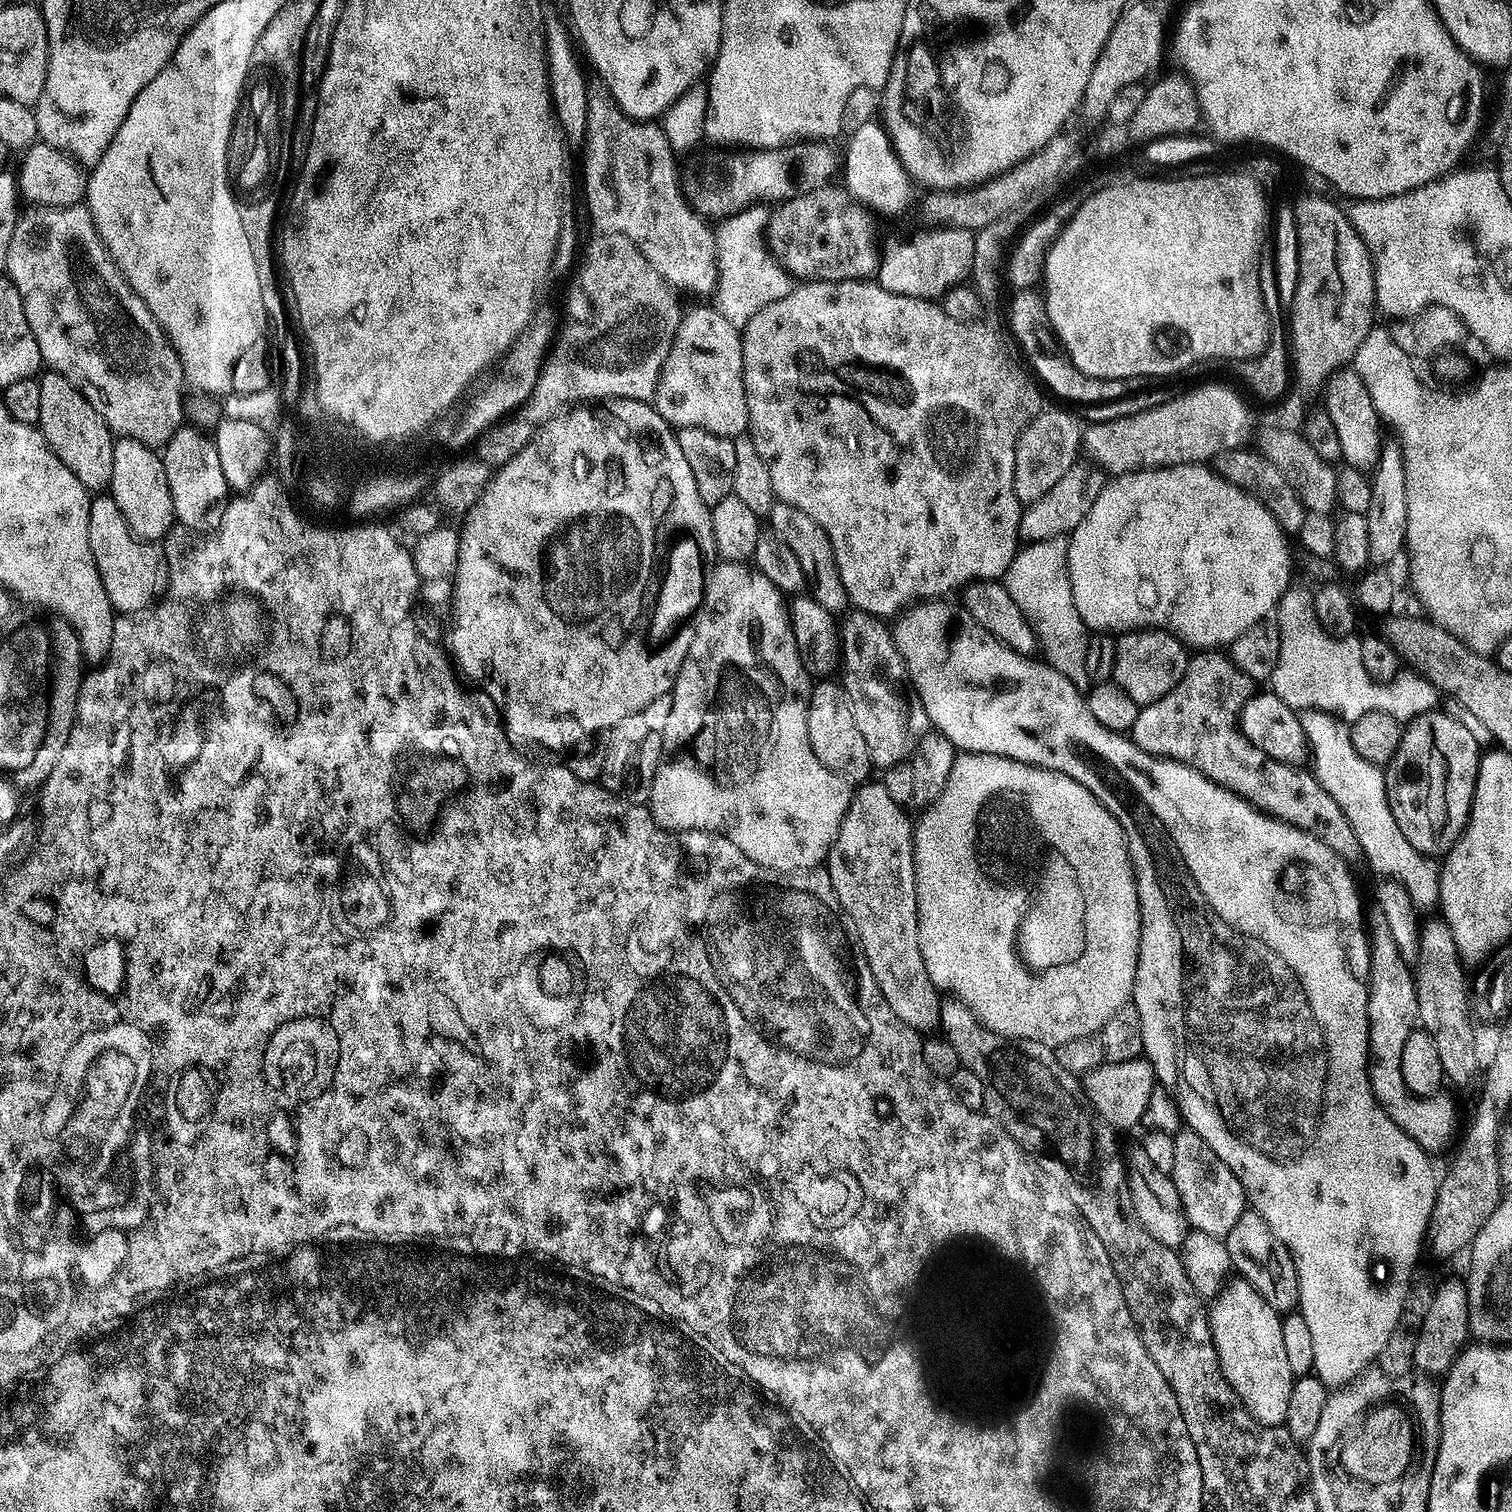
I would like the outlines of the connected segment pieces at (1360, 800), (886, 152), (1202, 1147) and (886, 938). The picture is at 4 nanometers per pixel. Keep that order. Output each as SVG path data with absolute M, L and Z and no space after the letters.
M1313 710L1303 713L1300 721L1308 739L1310 771L1322 790L1338 802L1342 814L1346 814L1346 822L1350 822L1350 830L1354 830L1354 838L1358 838L1360 856L1368 859L1369 866L1380 878L1403 886L1406 894L1410 894L1413 908L1435 909L1440 903L1440 864L1414 850L1414 846L1406 842L1406 834L1398 830L1398 822L1394 822L1388 801L1385 769L1379 763L1362 758L1362 754L1354 750L1349 725L1337 717Z
M871 120L853 129L849 136L851 138L842 156L842 184L845 191L870 212L896 216L904 211L910 204L914 182L899 160L886 129L879 121Z
M1184 1130L1175 1137L1174 1170L1170 1173L1176 1183L1178 1194L1182 1198L1184 1216L1189 1225L1197 1232L1205 1232L1211 1236L1227 1237L1234 1224L1246 1210L1246 1201L1242 1182L1234 1178L1230 1166L1206 1146L1206 1142L1197 1132Z
M865 782L853 791L850 806L842 818L842 826L828 851L826 867L832 889L840 903L840 911L858 941L862 959L870 966L870 974L874 974L874 982L878 982L878 990L882 990L882 998L886 998L890 1010L894 1010L902 1022L916 1031L926 1032L939 1027L942 998L930 974L926 972L921 943L918 942L916 867L913 864L914 824L903 805L890 798L883 782L872 783Z

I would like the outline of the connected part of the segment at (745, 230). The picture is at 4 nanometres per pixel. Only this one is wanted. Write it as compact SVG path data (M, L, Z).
M752 220L738 225L736 232L744 239L744 244L721 243L716 250L716 258L720 262L720 283L714 294L714 302L720 313L739 329L743 329L764 306L778 302L778 298L786 298L786 294L790 294L794 287L792 273L772 254L769 245L763 239L760 241L752 236L755 228Z

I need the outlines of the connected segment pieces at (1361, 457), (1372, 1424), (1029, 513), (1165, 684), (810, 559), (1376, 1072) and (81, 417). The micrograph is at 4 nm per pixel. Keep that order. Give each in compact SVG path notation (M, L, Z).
M1351 370L1333 372L1328 378L1327 384L1322 389L1322 406L1330 414L1334 426L1338 430L1338 442L1340 448L1339 459L1349 468L1361 470L1375 469L1380 457L1380 424L1382 417L1376 413L1374 398L1370 398L1370 390L1366 390L1366 382L1358 378L1358 374Z
M1396 1406L1375 1407L1364 1419L1360 1433L1346 1441L1338 1450L1338 1460L1351 1479L1374 1486L1390 1486L1401 1481L1413 1463L1415 1431L1409 1418Z
M1088 458L1077 459L1074 466L1062 476L1061 481L1034 504L1029 504L1020 513L1020 539L1024 542L1034 540L1053 540L1059 536L1067 537L1090 514L1090 506L1102 494L1106 483L1106 472L1099 464Z
M1146 628L1138 632L1125 632L1116 636L1116 649L1114 650L1114 670L1112 680L1138 705L1153 704L1158 702L1180 679L1188 668L1190 652L1185 645L1180 643L1177 636L1169 632Z
M776 503L766 517L767 527L777 536L790 546L790 551L800 556L800 561L806 573L811 579L810 595L812 599L818 601L824 609L831 614L837 614L849 607L848 595L842 586L842 578L838 574L838 566L834 558L834 550L830 546L830 538L810 514L802 514L798 506L789 504Z
M1382 934L1377 941L1373 941L1372 949L1372 970L1370 973L1370 989L1368 993L1368 1042L1370 1045L1370 1075L1372 1078L1372 1093L1376 1096L1376 1101L1390 1114L1390 1118L1422 1150L1429 1154L1444 1152L1452 1144L1452 1135L1456 1128L1452 1125L1452 1104L1448 1100L1441 1098L1425 1098L1415 1096L1406 1086L1406 1078L1402 1076L1402 1054L1406 1050L1406 1040L1410 1038L1412 1032L1418 1024L1418 998L1416 997L1416 977L1413 969L1398 954L1398 946L1394 946L1392 937Z
M51 370L39 377L41 415L38 425L46 442L58 454L58 458L82 482L89 493L100 494L112 483L114 474L114 433L102 414L86 402L86 398L62 374Z

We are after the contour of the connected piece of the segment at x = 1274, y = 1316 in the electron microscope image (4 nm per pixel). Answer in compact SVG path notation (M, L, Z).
M1243 1278L1233 1279L1224 1291L1215 1297L1213 1304L1216 1305L1211 1305L1210 1308L1212 1342L1220 1369L1230 1382L1233 1393L1237 1397L1240 1395L1241 1402L1249 1407L1247 1409L1260 1423L1283 1425L1290 1410L1294 1373L1290 1358L1286 1354L1286 1338L1282 1330L1281 1313L1276 1312L1274 1306L1270 1306L1270 1302L1266 1302L1266 1298L1262 1298L1262 1294L1258 1294L1254 1286L1250 1286Z

